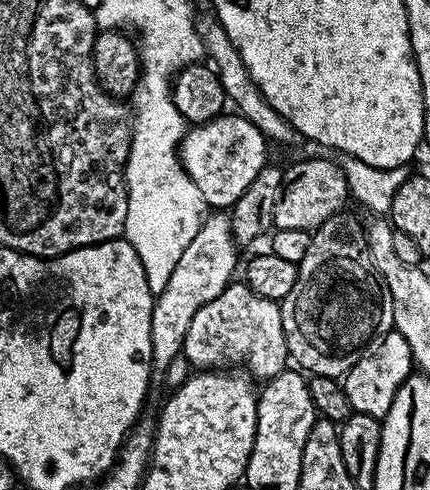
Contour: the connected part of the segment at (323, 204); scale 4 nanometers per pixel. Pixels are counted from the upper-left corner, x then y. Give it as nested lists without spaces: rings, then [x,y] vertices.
[[[298,160],[282,174],[282,192],[274,211],[274,228],[313,230],[324,221],[339,215],[348,201],[346,179],[342,167],[331,160]]]

